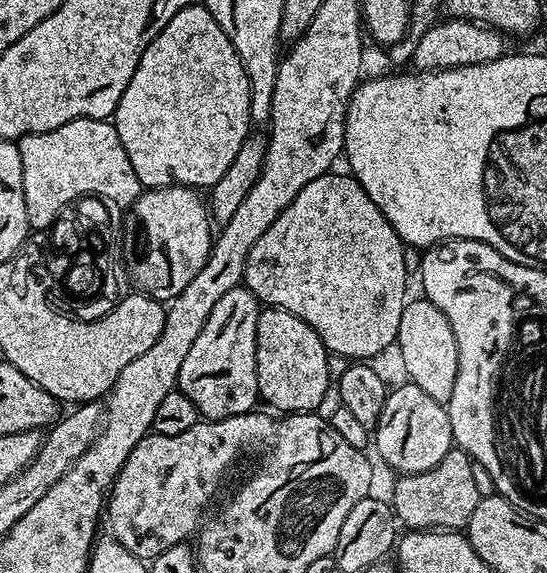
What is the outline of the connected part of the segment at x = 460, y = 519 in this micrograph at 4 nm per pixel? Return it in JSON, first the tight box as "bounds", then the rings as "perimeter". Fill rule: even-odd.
{"bounds":[393,448,480,532],"perimeter":[[[458,448],[451,449],[433,468],[416,474],[405,474],[398,479],[393,497],[395,517],[400,523],[407,525],[408,531],[413,530],[449,530],[459,532],[464,529],[473,516],[473,508],[477,508],[480,492],[477,480],[473,480],[475,463],[466,452]]]}

